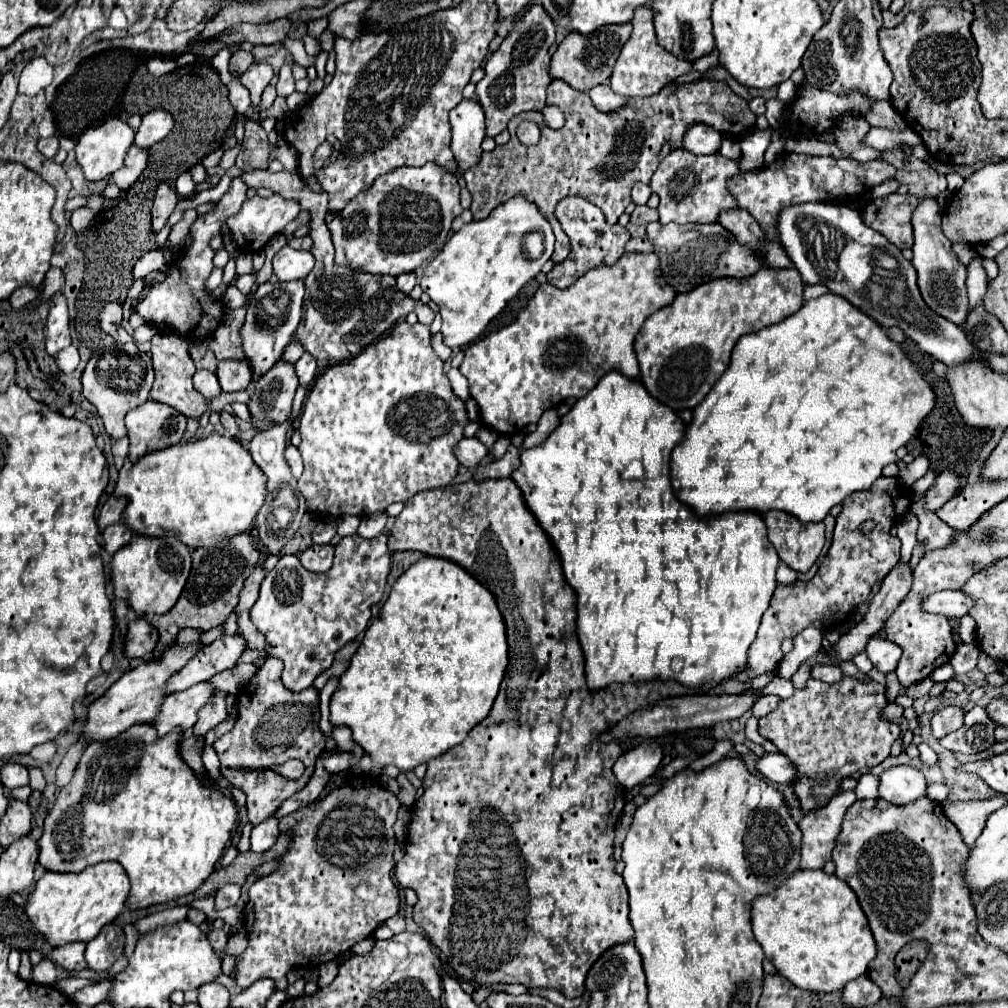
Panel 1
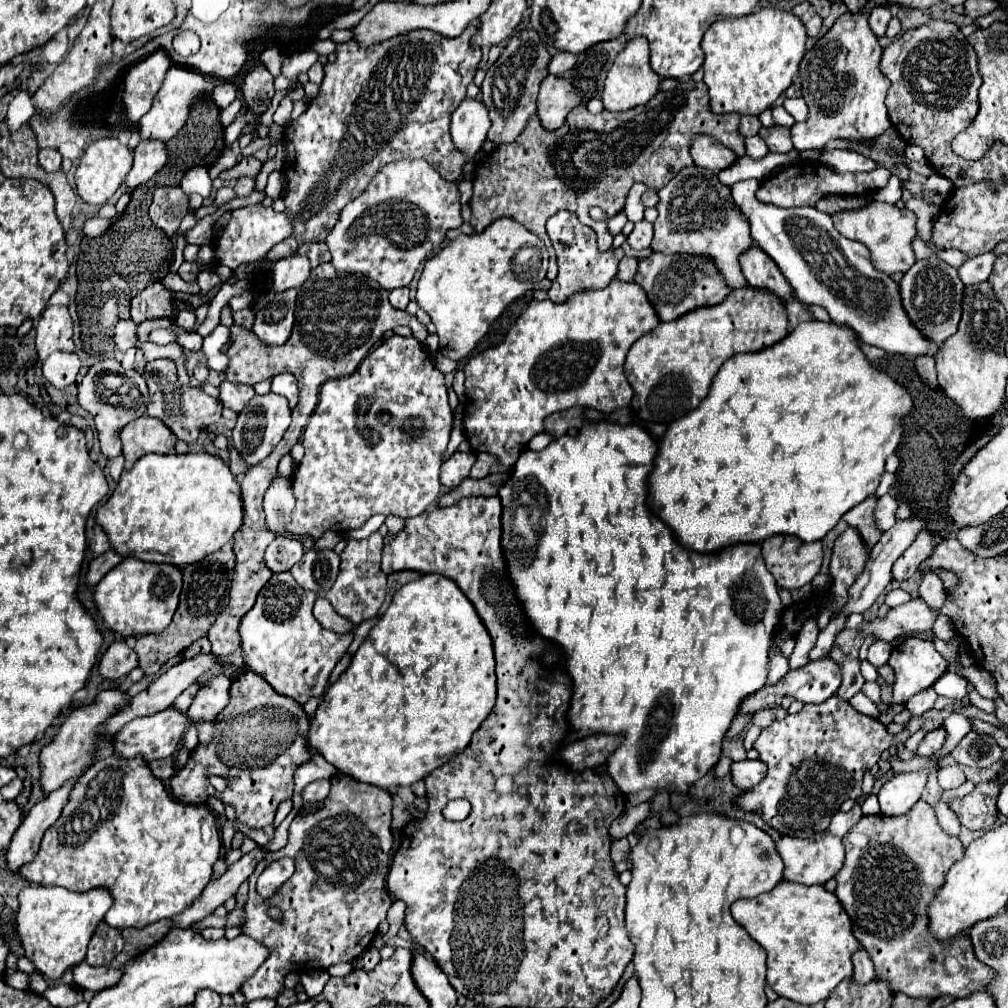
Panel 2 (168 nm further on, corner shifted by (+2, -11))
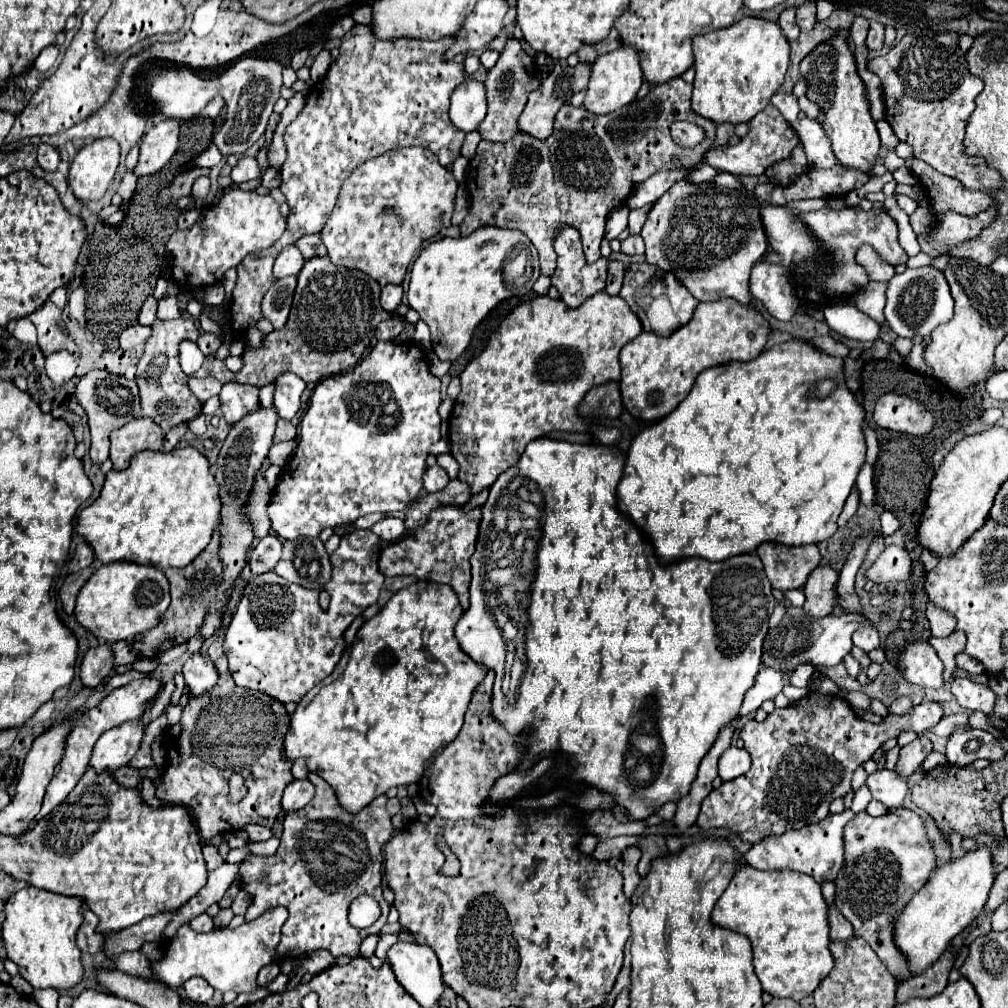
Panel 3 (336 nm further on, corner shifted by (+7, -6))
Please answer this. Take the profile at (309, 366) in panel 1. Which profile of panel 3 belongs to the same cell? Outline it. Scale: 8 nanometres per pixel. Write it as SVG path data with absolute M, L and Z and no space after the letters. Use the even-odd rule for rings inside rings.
M283 373L283 377L275 379L275 409L279 417L293 419L301 405L301 393L305 389L305 381L295 377L293 373Z

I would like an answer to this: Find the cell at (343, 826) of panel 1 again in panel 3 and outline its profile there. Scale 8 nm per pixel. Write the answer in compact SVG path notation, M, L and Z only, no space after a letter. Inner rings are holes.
M309 773L309 781L317 787L317 793L303 809L285 815L277 853L269 857L251 855L241 863L237 881L253 897L245 921L253 921L267 909L283 905L289 909L289 919L283 925L283 937L275 951L277 959L305 957L319 949L329 951L333 957L355 959L359 957L361 941L371 933L379 933L389 913L381 893L383 847L393 833L391 817L389 813L385 815L387 795L377 797L353 815L341 809L335 791L317 773ZM261 873L267 873L265 881L261 881ZM359 895L373 897L381 907L379 919L365 929L353 927L347 919L349 905Z

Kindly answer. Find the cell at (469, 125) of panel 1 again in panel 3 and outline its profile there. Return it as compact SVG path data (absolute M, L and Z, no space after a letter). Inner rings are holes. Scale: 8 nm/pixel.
M465 79L451 95L449 117L453 125L463 133L475 131L477 125L485 119L485 113L487 113L487 101L483 83Z

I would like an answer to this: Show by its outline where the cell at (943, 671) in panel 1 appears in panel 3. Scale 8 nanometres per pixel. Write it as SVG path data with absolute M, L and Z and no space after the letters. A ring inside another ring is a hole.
M955 677L951 683L951 693L955 695L955 699L959 701L961 707L971 709L971 711L983 711L985 715L989 715L993 711L993 703L995 703L995 693L989 687L977 685L971 679L961 679Z

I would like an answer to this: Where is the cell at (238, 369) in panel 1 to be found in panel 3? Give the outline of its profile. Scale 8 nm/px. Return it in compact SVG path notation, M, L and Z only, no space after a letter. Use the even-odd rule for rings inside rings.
M229 381L223 385L219 397L221 397L223 417L229 425L237 423L245 413L259 407L259 389L255 385Z

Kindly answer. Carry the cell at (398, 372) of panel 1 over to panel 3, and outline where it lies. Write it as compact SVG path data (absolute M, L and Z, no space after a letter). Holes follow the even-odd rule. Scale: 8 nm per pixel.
M379 341L367 357L363 357L353 369L349 369L349 373L341 373L341 375L327 377L327 379L319 381L315 391L313 391L313 395L311 395L311 405L307 407L307 411L305 411L305 415L301 419L301 425L299 425L301 441L297 445L297 451L293 455L293 461L289 461L285 465L285 473L281 475L283 483L279 481L279 485L275 487L275 493L273 493L269 511L267 511L273 531L279 537L283 537L283 539L319 537L319 533L325 527L347 525L347 523L353 523L357 517L373 513L373 511L389 511L389 513L393 513L393 511L407 509L407 505L411 505L411 501L415 501L415 497L419 497L421 491L423 491L423 473L427 469L425 459L429 455L429 447L441 439L441 429L439 429L439 423L441 423L441 415L439 415L441 393L439 393L439 387L441 387L441 381L439 381L439 377L435 377L429 371L429 365L425 361L425 353L421 351L421 347L417 347L413 343L395 345L391 341Z

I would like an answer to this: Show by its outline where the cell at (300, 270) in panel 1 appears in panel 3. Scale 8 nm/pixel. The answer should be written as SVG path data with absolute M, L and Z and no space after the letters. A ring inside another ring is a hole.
M287 245L287 249L283 249L279 253L279 257L275 259L273 273L277 279L287 277L287 275L297 275L301 271L303 263L305 263L305 259L303 259L301 251L295 245Z

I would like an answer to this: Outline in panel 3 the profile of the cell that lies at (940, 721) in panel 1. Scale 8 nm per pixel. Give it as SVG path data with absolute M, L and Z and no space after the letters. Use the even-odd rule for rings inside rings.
M917 737L915 741L911 741L909 745L901 747L901 755L899 755L899 763L897 763L897 771L901 775L911 775L927 757L927 753L931 751L933 743L927 737Z

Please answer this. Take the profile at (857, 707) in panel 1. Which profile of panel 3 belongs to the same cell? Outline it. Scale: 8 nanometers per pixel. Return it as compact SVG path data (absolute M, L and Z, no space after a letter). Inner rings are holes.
M809 693L803 699L791 703L785 709L775 709L765 721L747 721L741 729L741 739L745 741L745 749L751 753L753 765L749 773L739 779L723 783L719 789L713 789L697 817L697 823L705 829L709 827L729 827L743 835L749 843L759 843L767 835L781 835L791 829L799 829L803 825L819 823L829 815L829 805L835 797L843 797L851 789L853 773L859 765L869 761L873 753L891 737L897 737L901 731L915 731L917 735L925 733L929 727L937 725L943 717L943 711L937 703L921 703L911 709L907 715L887 715L881 725L873 725L851 709L851 705L839 695L823 695L823 693Z

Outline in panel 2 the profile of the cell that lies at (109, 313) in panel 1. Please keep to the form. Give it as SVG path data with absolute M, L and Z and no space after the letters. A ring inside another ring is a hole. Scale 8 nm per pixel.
M120 320L116 324L116 334L114 334L114 342L118 350L130 350L136 348L138 344L138 332L136 332L136 324L132 320Z

